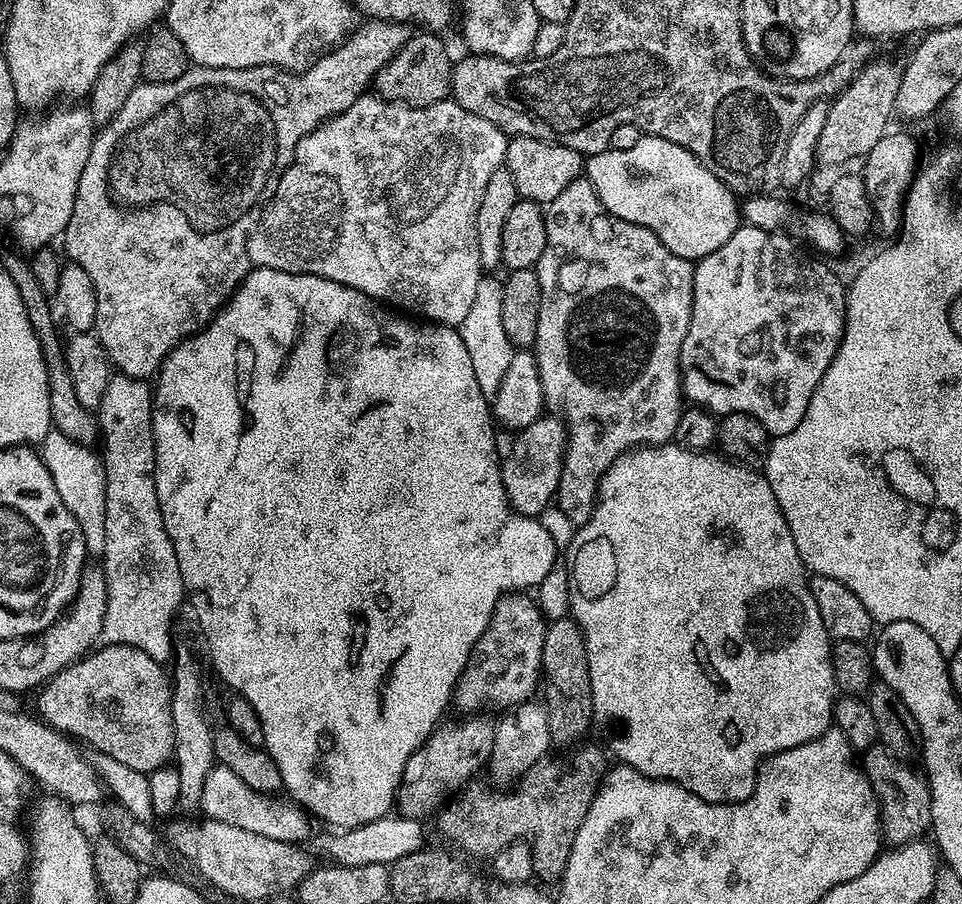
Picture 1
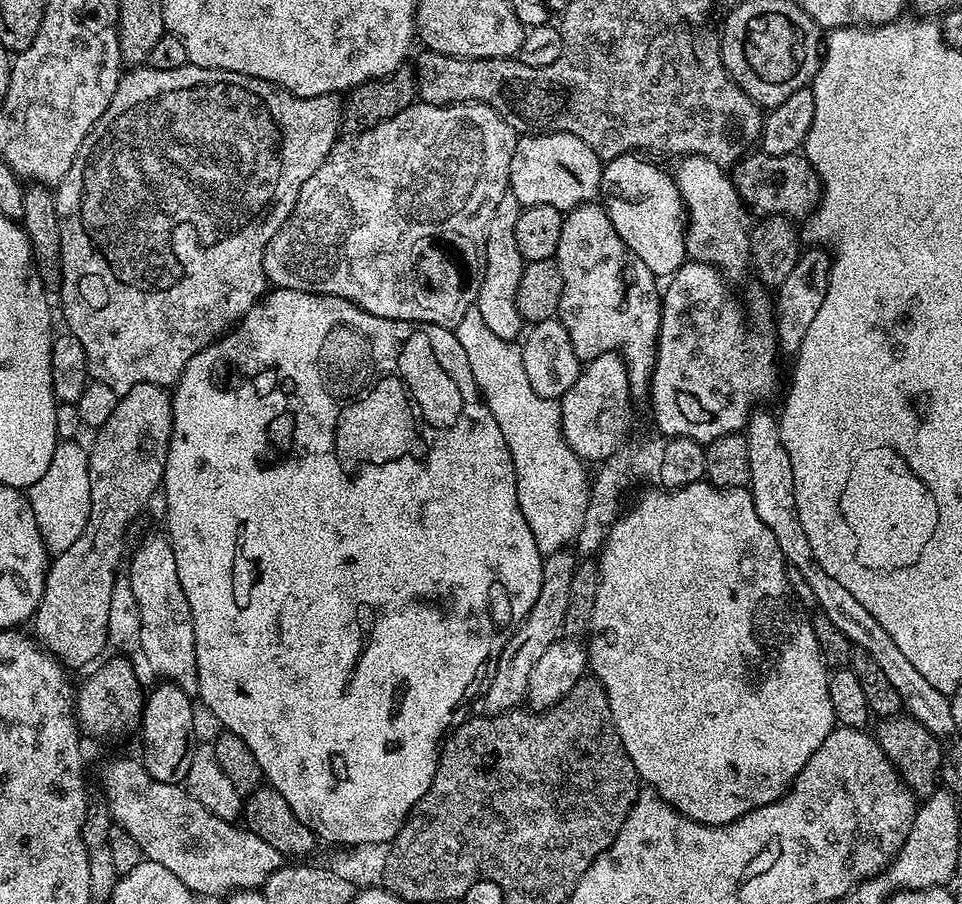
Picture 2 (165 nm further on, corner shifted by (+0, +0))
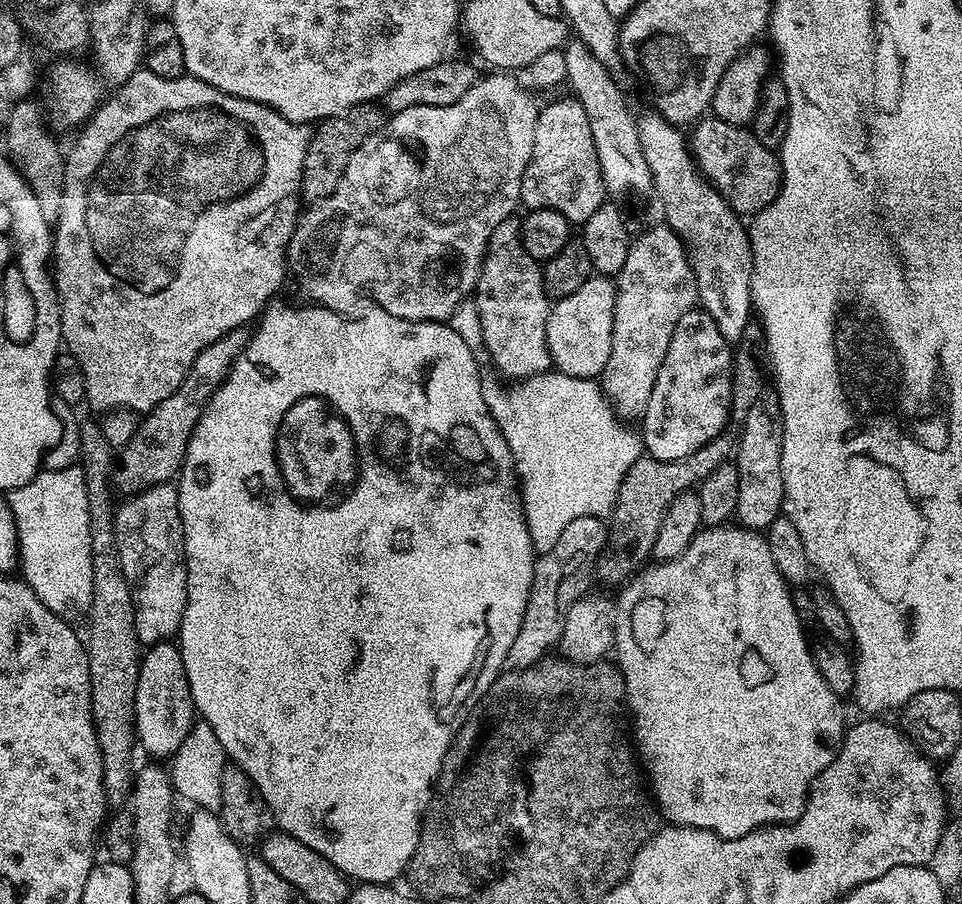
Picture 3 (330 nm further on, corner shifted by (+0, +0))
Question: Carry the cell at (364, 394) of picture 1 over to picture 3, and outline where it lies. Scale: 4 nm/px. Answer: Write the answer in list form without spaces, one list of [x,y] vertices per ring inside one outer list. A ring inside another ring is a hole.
[[[272,306],[267,309],[263,319],[259,321],[260,330],[251,335],[244,347],[243,357],[232,365],[232,370],[223,384],[213,392],[212,397],[204,405],[204,413],[192,432],[184,465],[178,473],[178,510],[184,527],[184,565],[188,567],[188,601],[180,623],[178,647],[182,654],[186,678],[190,682],[193,709],[198,713],[199,719],[208,724],[210,730],[214,730],[214,734],[218,734],[218,742],[222,742],[225,757],[230,758],[235,767],[242,769],[256,783],[256,791],[260,793],[271,815],[272,812],[276,815],[276,820],[280,823],[277,825],[289,836],[298,838],[298,842],[306,842],[310,850],[322,854],[322,858],[329,860],[337,870],[353,881],[360,884],[391,885],[396,882],[392,880],[405,875],[408,863],[418,846],[420,830],[434,796],[434,785],[439,781],[444,759],[447,758],[448,750],[458,731],[460,711],[464,707],[469,707],[468,699],[472,695],[477,695],[476,687],[480,684],[480,675],[483,674],[484,667],[496,668],[500,663],[503,665],[510,646],[514,646],[514,638],[518,638],[518,630],[522,626],[522,618],[528,605],[528,592],[532,589],[532,579],[536,573],[538,553],[532,545],[528,519],[524,513],[524,499],[520,496],[520,481],[516,474],[516,463],[510,454],[510,446],[506,446],[506,438],[502,430],[498,430],[482,398],[482,371],[480,372],[479,366],[476,365],[477,353],[472,352],[470,346],[462,342],[462,338],[458,338],[451,323],[407,320],[379,310],[371,310],[372,312],[366,313],[365,316],[356,314],[349,318],[328,308],[308,307],[312,308],[274,309]]]

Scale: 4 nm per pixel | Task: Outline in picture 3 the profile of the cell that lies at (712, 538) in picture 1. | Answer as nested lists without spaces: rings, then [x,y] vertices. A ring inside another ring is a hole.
[[[732,522],[723,526],[705,527],[696,533],[681,556],[649,563],[623,585],[622,591],[624,593],[620,596],[620,604],[618,600],[614,660],[624,675],[627,711],[630,716],[632,712],[636,719],[634,744],[646,769],[655,803],[662,809],[663,815],[667,819],[669,816],[673,825],[705,828],[727,840],[745,836],[756,828],[787,824],[798,819],[820,772],[826,770],[826,766],[830,766],[836,756],[836,749],[846,731],[846,723],[844,724],[844,716],[840,713],[841,697],[835,696],[830,686],[826,686],[822,674],[818,674],[813,649],[810,644],[808,648],[808,640],[804,637],[805,625],[801,624],[794,610],[792,588],[778,572],[765,537],[759,531]]]

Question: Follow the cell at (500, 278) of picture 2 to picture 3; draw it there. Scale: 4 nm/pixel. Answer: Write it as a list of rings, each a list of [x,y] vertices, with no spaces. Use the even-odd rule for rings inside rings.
[[[516,218],[498,222],[490,234],[488,253],[474,289],[476,313],[480,316],[487,355],[492,355],[495,371],[501,377],[509,376],[512,382],[538,376],[553,367],[546,338],[550,297],[544,291],[541,261],[526,250],[520,237],[520,225],[521,221]]]

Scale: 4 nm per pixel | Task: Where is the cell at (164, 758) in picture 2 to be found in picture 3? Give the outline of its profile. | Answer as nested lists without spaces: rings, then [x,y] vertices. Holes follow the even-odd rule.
[[[161,642],[159,644],[153,644],[141,655],[140,673],[138,674],[138,682],[136,683],[135,716],[135,737],[138,739],[139,747],[141,744],[152,756],[165,756],[165,758],[175,756],[178,746],[182,746],[186,734],[192,729],[194,723],[190,682],[186,678],[182,654],[175,643]]]

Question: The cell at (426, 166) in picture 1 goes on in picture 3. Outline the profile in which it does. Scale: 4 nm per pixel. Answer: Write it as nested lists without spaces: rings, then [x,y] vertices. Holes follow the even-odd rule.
[[[492,74],[477,79],[476,85],[458,102],[450,106],[410,106],[410,110],[389,115],[383,128],[370,137],[365,144],[358,146],[346,166],[346,174],[342,182],[334,190],[334,194],[323,197],[308,213],[296,221],[296,229],[292,231],[292,241],[288,244],[288,262],[291,271],[296,271],[302,287],[308,291],[309,301],[319,307],[328,308],[332,312],[352,314],[357,311],[359,300],[373,300],[375,307],[382,312],[389,312],[398,318],[407,320],[451,321],[456,308],[464,300],[473,295],[476,280],[484,265],[484,256],[488,253],[490,234],[498,226],[498,222],[509,219],[512,212],[520,204],[522,190],[522,174],[526,174],[526,166],[530,162],[530,154],[534,150],[534,130],[540,117],[540,108],[523,83],[519,84],[512,74]]]

